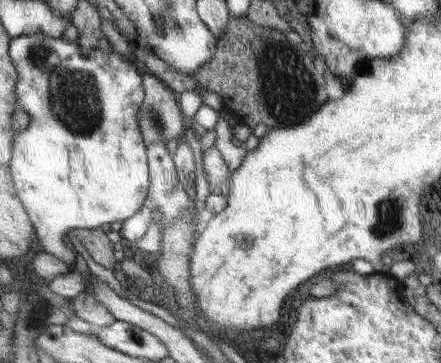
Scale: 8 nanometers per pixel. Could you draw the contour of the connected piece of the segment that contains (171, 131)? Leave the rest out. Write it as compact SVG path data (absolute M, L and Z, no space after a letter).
M151 73L143 75L144 101L140 105L139 131L144 142L150 145L156 140L181 140L184 133L184 121L179 107L178 93Z

